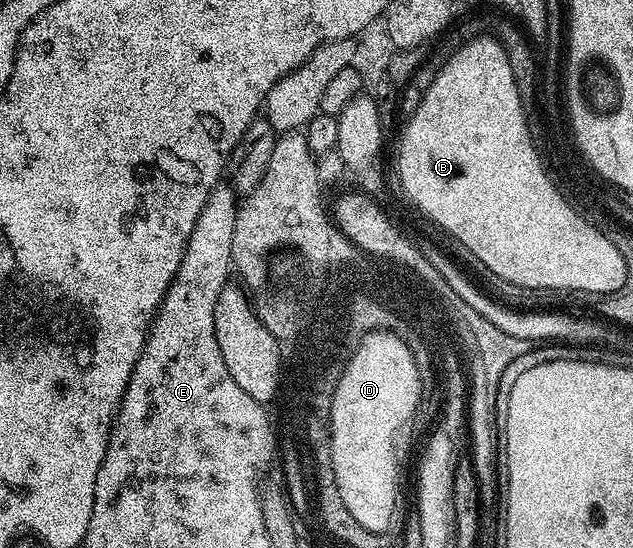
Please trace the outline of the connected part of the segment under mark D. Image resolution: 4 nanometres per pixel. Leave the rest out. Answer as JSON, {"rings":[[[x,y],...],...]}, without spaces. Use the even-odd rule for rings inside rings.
{"rings":[[[388,331],[368,332],[354,345],[355,353],[351,361],[342,365],[342,372],[332,394],[329,443],[331,445],[331,465],[341,490],[341,498],[349,514],[370,532],[385,532],[392,526],[395,503],[399,500],[399,468],[395,465],[395,435],[403,428],[403,423],[419,408],[418,374],[414,356],[409,346],[399,336]]]}

